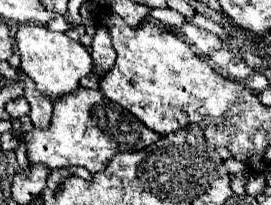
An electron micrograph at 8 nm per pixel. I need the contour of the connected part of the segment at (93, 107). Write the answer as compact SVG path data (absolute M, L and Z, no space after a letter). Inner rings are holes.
M78 88L76 92L64 94L54 100L54 116L48 132L34 128L34 132L24 136L30 162L44 164L50 170L84 166L92 174L102 172L114 154L144 150L158 138L160 136L154 130L144 126L122 106L108 100L100 90L86 88Z

